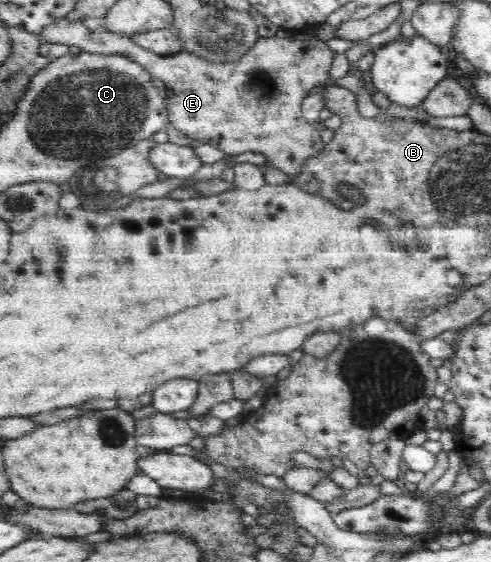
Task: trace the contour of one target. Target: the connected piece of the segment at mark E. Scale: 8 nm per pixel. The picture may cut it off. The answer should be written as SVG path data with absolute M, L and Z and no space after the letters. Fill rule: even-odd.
M66 16L55 20L51 26L41 30L41 36L50 43L77 46L91 54L115 54L127 57L141 65L152 77L155 77L168 94L166 114L168 122L173 124L191 140L203 140L230 155L247 151L264 154L269 162L282 170L289 179L293 178L304 162L312 155L318 155L326 145L321 138L319 124L309 122L302 117L301 107L305 97L317 84L324 84L330 77L329 69L335 53L327 43L317 36L307 40L291 37L260 37L257 44L241 60L228 64L226 62L207 62L194 54L180 50L174 55L161 55L139 46L130 37L105 32L103 28L90 31L82 22L71 22Z

